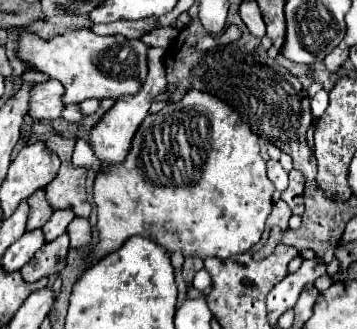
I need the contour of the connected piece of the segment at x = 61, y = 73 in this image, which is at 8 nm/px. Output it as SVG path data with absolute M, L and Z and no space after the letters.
M86 28L72 30L72 32L66 32L62 36L54 36L52 44L50 44L50 40L44 40L34 32L22 32L20 44L16 46L16 54L26 64L28 70L42 72L48 78L62 82L62 86L64 86L62 102L64 104L80 104L86 98L98 98L98 100L114 98L116 100L124 94L136 94L146 80L146 72L148 72L146 70L146 52L148 50L150 48L142 40L128 40L124 36L98 36Z

